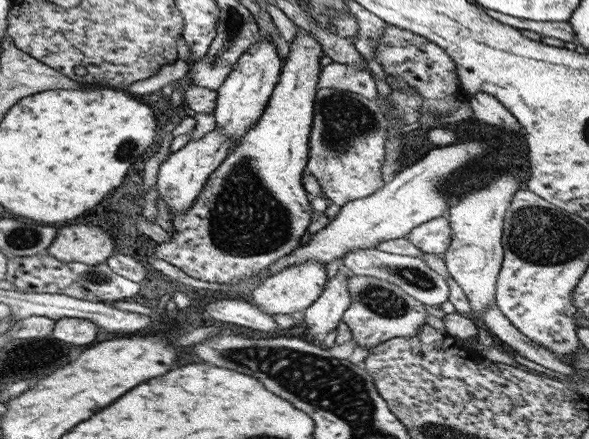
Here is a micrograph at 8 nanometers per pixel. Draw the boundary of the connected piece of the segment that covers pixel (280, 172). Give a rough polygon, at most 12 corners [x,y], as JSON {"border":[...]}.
{"border":[[296,27],[261,117],[155,257],[249,278],[299,246],[321,43]]}

